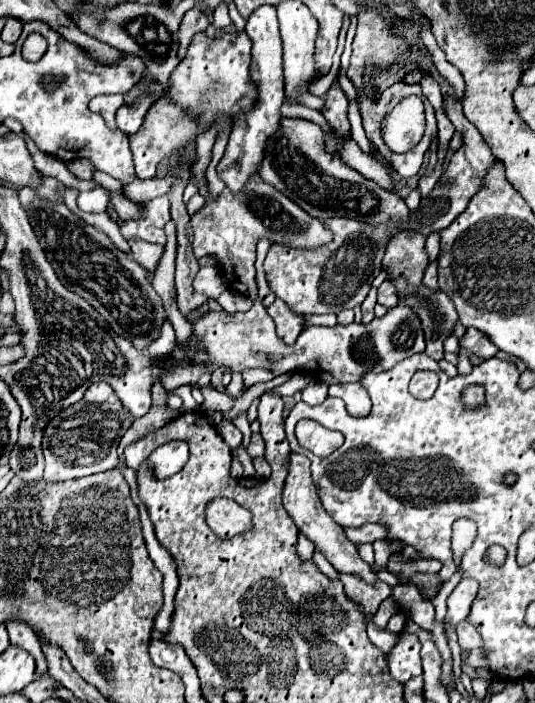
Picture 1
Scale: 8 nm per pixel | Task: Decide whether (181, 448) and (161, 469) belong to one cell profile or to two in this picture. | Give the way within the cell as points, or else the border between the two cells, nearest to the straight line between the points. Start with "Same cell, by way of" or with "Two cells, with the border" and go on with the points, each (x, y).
Same cell, by way of (171, 458)

